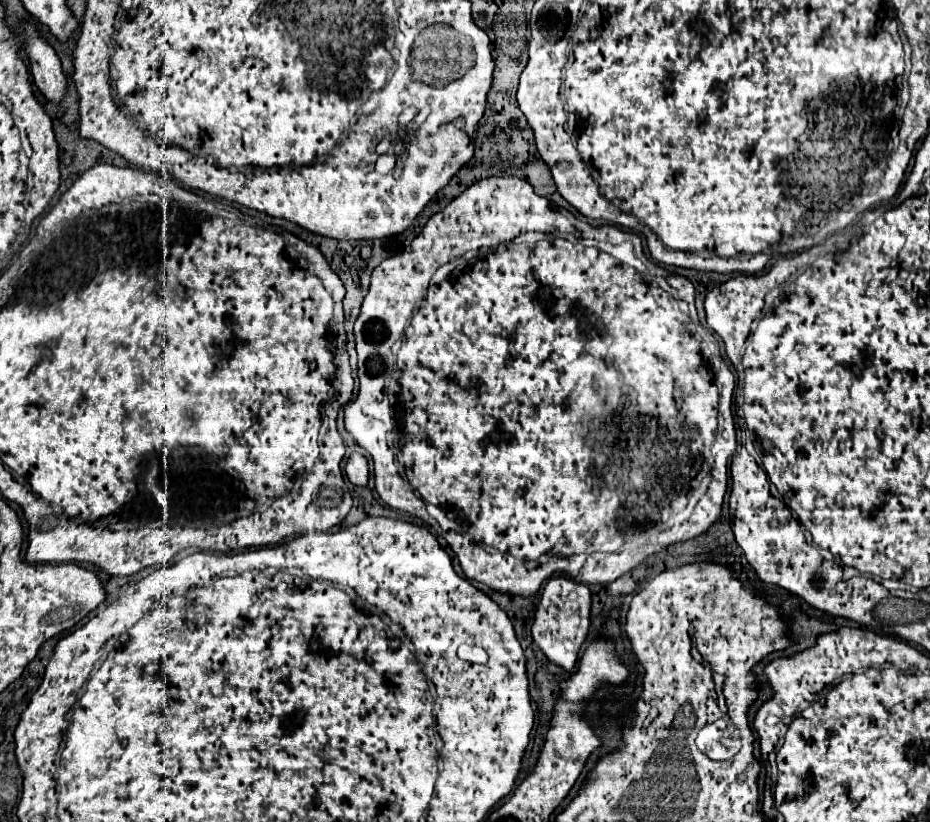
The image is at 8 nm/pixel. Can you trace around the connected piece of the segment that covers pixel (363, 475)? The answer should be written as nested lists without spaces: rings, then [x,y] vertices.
[[[353,452],[345,464],[345,474],[349,478],[351,484],[355,486],[367,486],[367,480],[369,480],[369,466],[367,466],[367,460],[363,454],[359,452]]]

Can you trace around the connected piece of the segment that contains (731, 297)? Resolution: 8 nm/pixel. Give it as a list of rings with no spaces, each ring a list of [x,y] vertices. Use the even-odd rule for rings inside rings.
[[[757,274],[757,276],[735,276],[719,286],[715,286],[707,298],[705,298],[705,312],[707,312],[707,324],[713,332],[717,332],[723,342],[725,342],[725,352],[729,356],[729,360],[733,362],[733,366],[737,366],[741,362],[741,348],[745,344],[745,338],[749,336],[751,332],[751,322],[755,320],[755,314],[761,312],[763,308],[763,298],[765,294],[771,292],[771,286],[769,290],[765,290],[765,278],[759,278],[759,276],[765,276]]]

